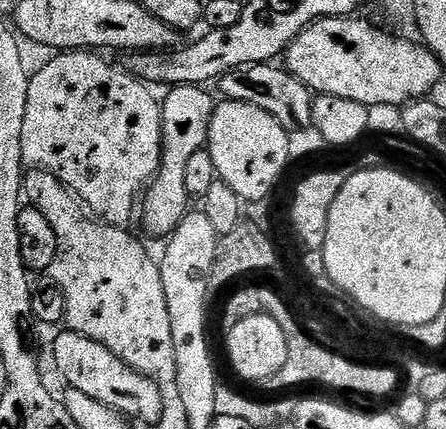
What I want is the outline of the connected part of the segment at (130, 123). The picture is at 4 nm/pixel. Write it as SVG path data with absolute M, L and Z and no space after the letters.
M59 51L54 54L52 61L47 61L39 70L30 74L29 95L25 99L25 123L21 126L21 155L23 164L27 167L38 167L44 173L51 173L63 185L67 186L80 202L98 220L120 227L130 226L131 216L136 216L137 206L144 196L145 190L155 180L159 171L159 162L163 160L163 110L160 98L154 97L152 90L144 82L133 74L128 73L126 68L110 65L106 56L95 51Z

